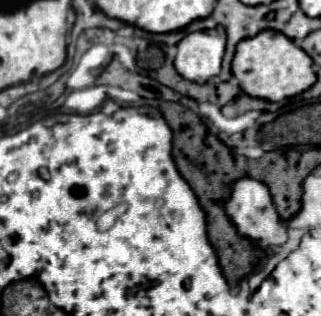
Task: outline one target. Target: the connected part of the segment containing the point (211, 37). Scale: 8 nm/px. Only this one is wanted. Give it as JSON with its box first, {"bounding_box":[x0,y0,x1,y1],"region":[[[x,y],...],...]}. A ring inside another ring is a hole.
{"bounding_box":[174,26,226,84],"region":[[[218,26],[216,30],[186,34],[178,42],[174,66],[186,80],[202,84],[220,72],[224,46],[226,30],[222,26]]]}

